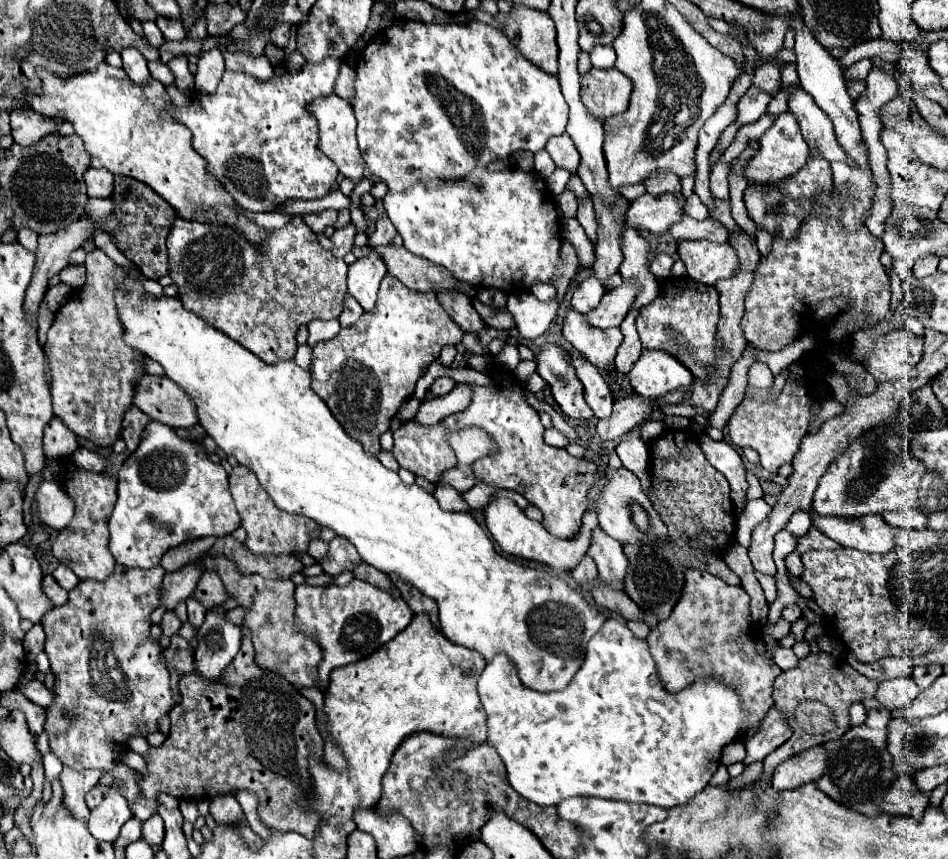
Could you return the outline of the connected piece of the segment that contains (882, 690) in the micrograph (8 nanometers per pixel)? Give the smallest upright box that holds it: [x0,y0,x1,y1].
[874,676,912,710]

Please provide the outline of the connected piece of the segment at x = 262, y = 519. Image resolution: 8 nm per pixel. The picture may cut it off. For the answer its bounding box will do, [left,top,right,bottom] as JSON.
[230,466,320,556]

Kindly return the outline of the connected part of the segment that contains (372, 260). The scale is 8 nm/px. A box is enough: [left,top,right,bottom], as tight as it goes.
[348,252,386,312]

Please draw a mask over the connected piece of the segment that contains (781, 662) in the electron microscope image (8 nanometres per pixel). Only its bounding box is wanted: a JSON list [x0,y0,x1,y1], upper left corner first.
[774,644,798,670]

